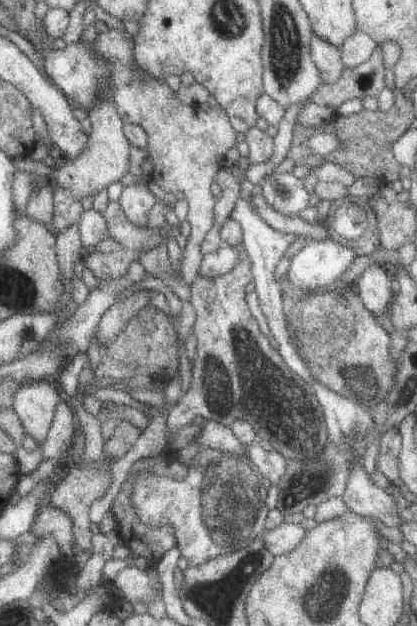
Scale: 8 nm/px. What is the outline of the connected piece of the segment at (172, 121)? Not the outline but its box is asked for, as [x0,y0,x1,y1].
[89,27,237,287]

